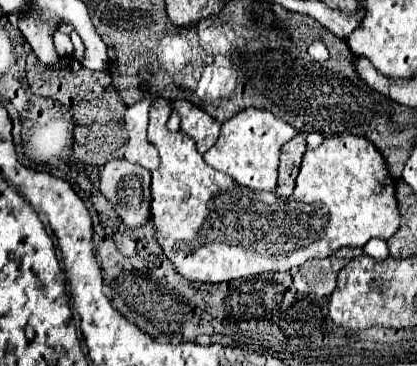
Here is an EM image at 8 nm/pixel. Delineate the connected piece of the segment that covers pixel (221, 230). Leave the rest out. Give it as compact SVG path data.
M155 99L149 111L147 137L159 151L161 165L151 173L151 221L155 241L175 271L189 281L221 283L265 271L289 271L301 267L309 259L323 259L341 247L363 247L371 237L389 239L399 229L399 209L395 201L395 181L385 173L381 153L365 141L365 137L341 135L327 137L319 147L307 149L297 175L297 185L291 197L283 199L277 193L253 191L239 185L229 175L211 169L195 147L195 141L183 131L169 131L167 119L171 103Z

